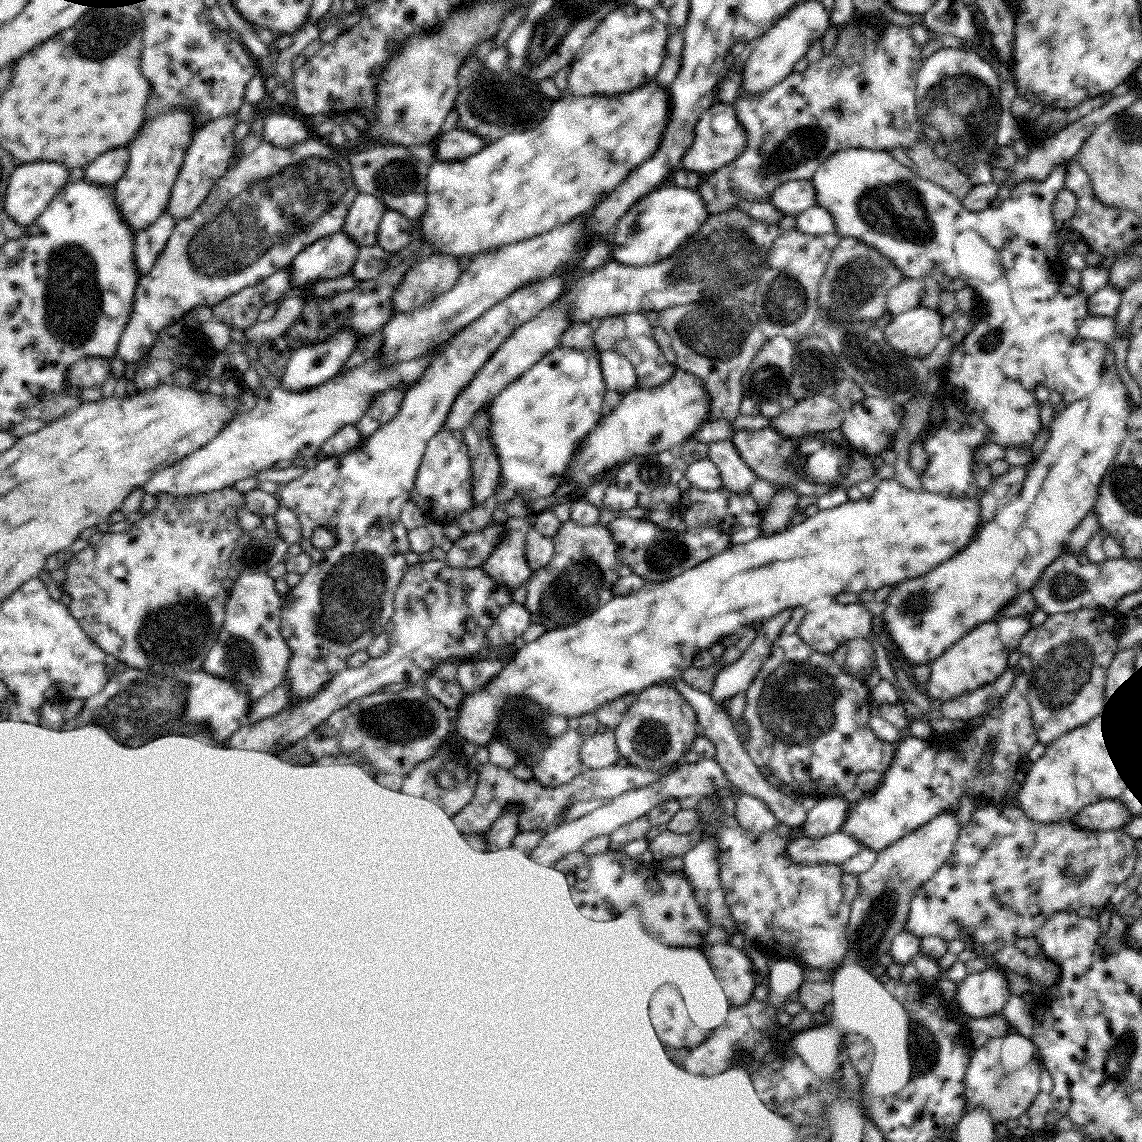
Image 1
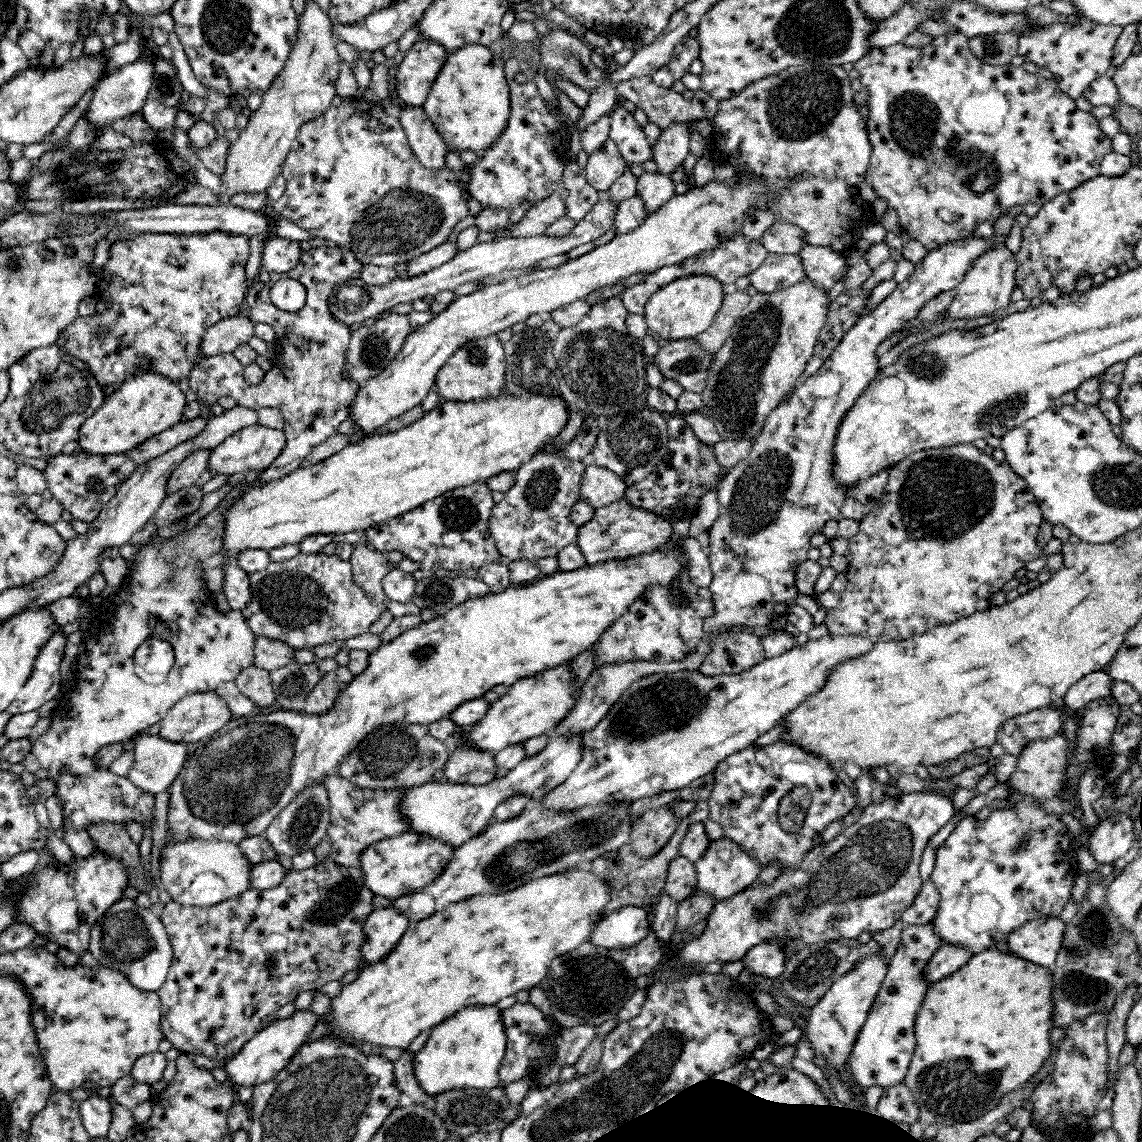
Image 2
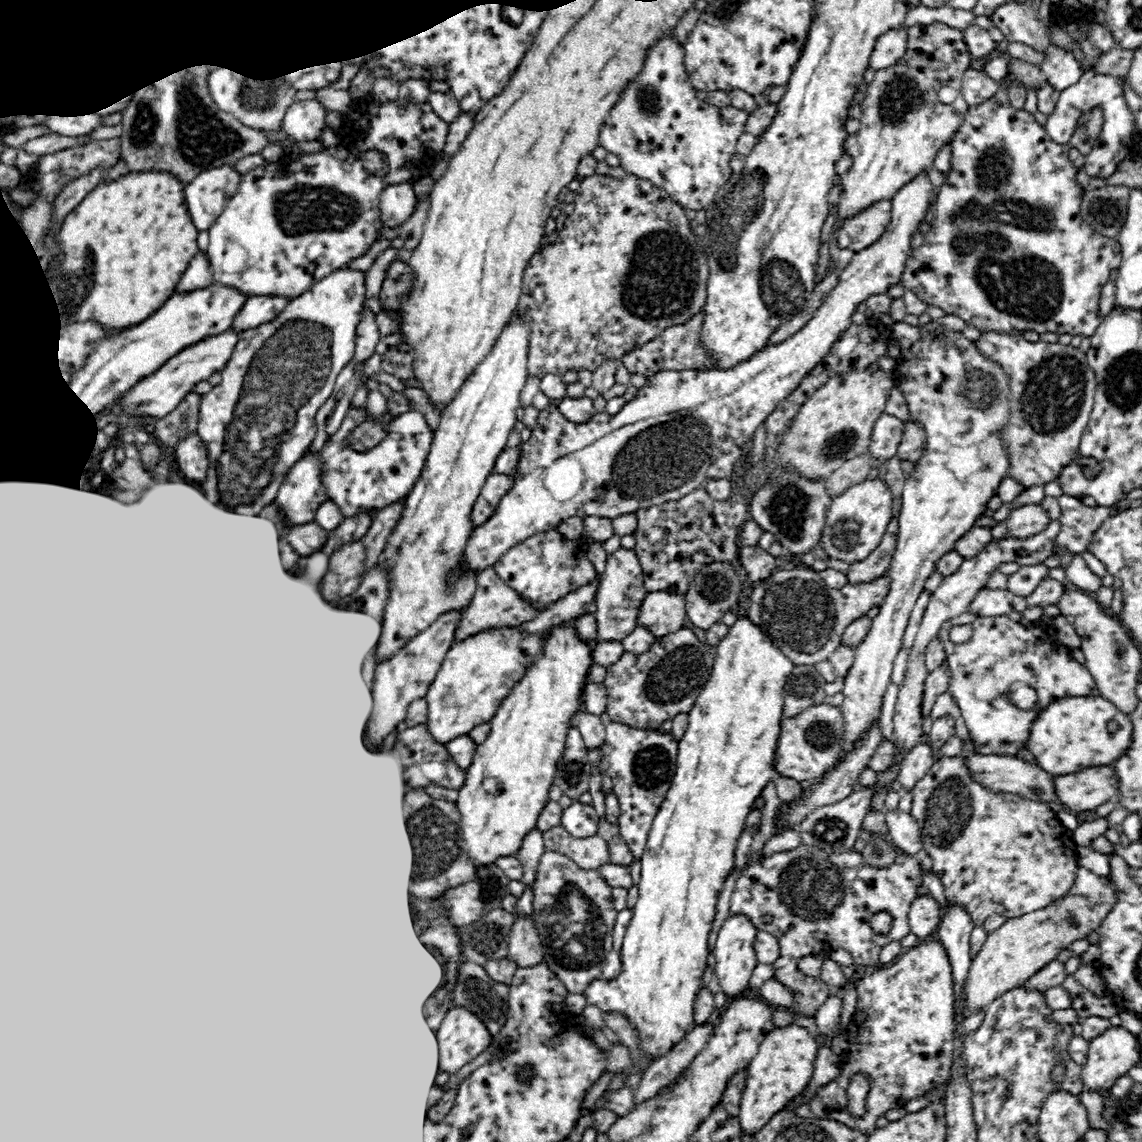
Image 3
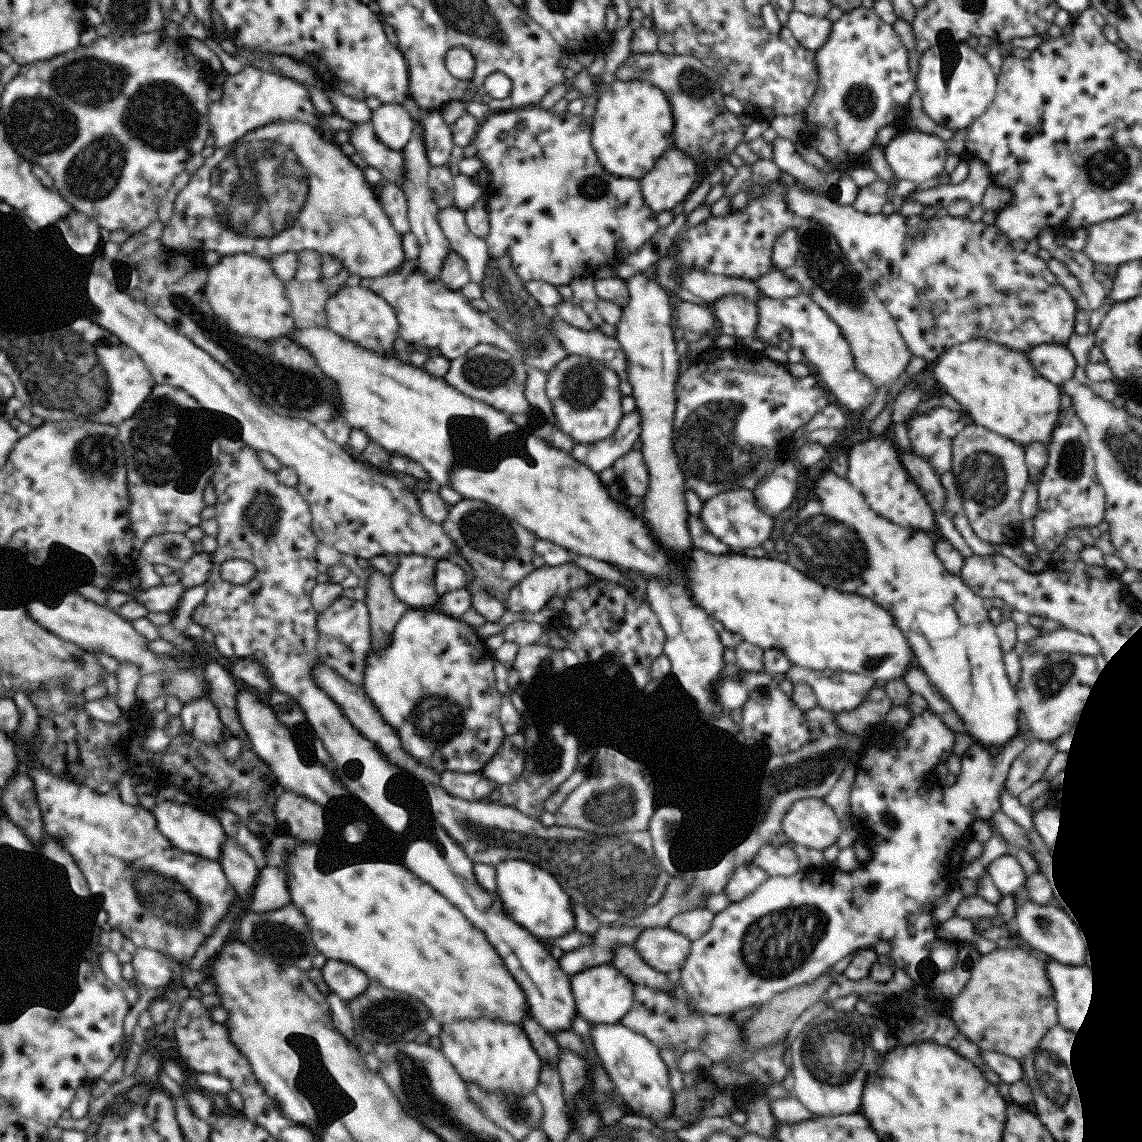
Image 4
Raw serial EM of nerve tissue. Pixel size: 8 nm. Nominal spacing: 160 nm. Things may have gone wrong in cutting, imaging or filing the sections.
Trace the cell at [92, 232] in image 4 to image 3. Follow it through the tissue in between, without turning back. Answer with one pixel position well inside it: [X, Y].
[864, 230]

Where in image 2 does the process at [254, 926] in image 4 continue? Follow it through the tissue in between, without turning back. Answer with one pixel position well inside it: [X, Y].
[680, 880]

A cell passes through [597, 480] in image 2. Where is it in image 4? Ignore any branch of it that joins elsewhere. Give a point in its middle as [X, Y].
[414, 582]

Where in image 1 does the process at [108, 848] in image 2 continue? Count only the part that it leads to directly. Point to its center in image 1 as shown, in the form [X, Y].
[926, 164]

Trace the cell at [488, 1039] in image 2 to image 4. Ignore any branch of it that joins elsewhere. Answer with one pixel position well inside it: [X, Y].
[497, 1056]

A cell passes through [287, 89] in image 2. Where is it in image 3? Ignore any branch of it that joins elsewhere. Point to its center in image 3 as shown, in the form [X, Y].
[1010, 954]

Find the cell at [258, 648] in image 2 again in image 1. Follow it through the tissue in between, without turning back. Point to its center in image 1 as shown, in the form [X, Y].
[818, 413]

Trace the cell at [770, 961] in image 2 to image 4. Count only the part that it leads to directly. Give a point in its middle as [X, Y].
[153, 969]

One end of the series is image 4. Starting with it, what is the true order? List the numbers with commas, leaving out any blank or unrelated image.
4, 1, 3, 2

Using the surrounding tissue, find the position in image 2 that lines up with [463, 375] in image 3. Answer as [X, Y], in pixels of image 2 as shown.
[854, 687]

